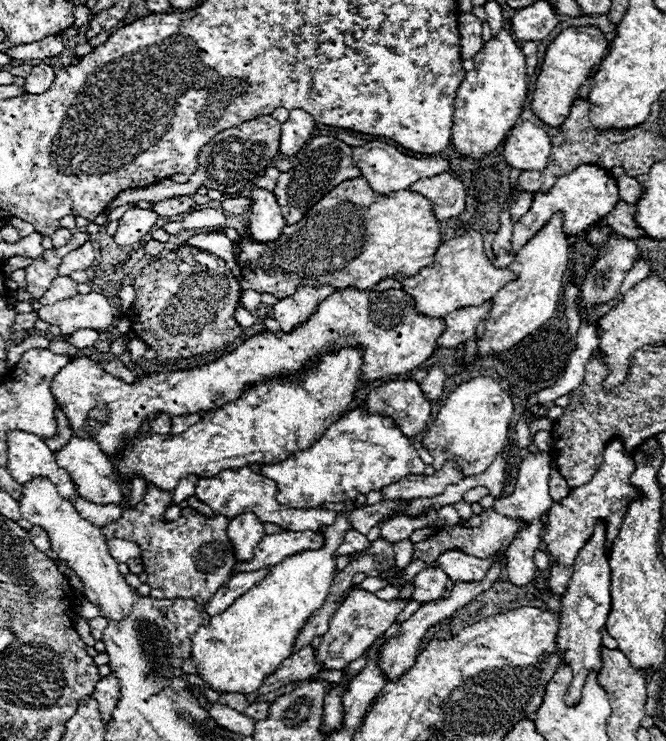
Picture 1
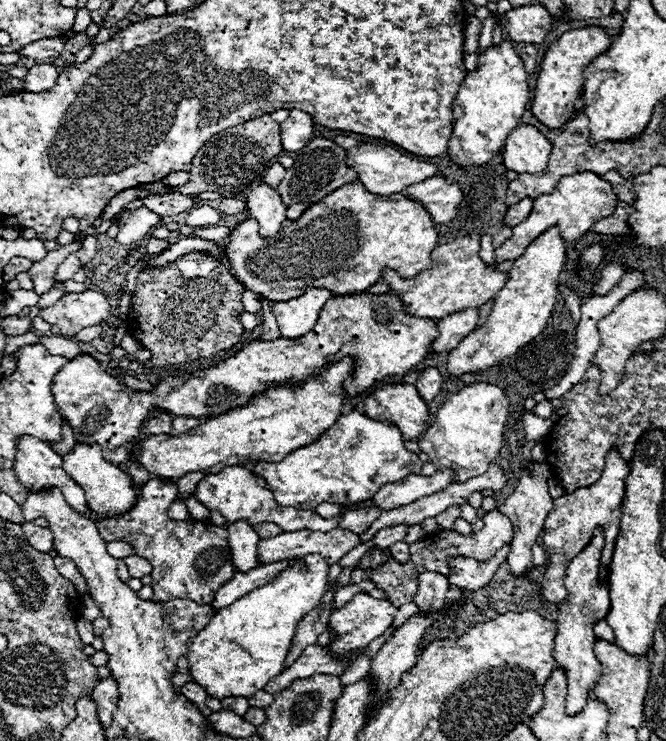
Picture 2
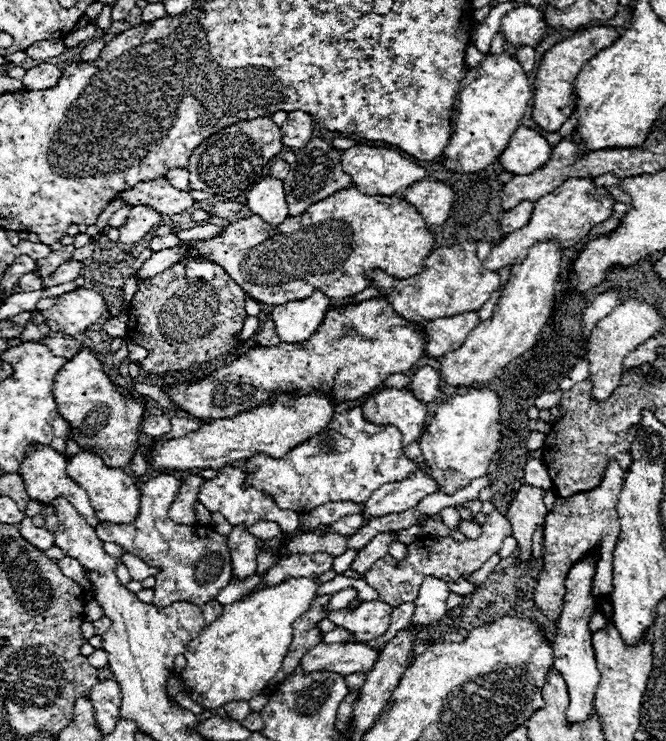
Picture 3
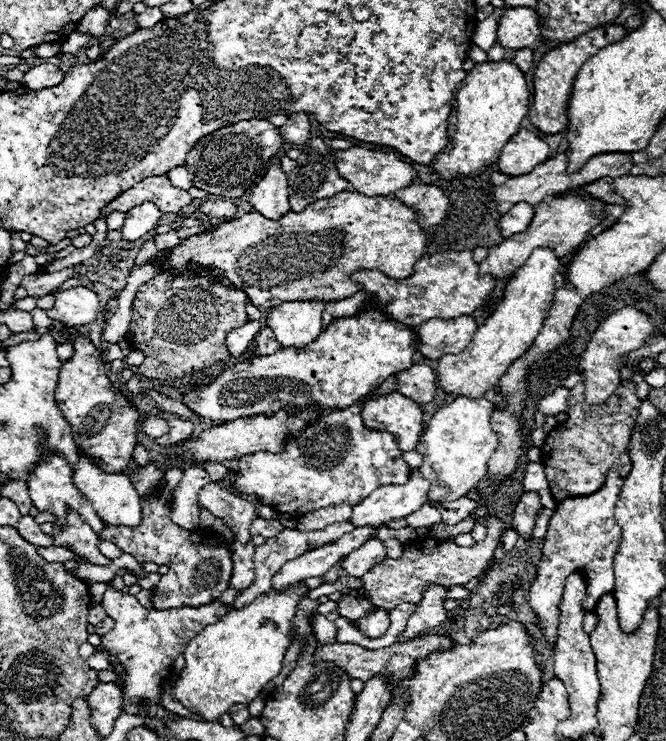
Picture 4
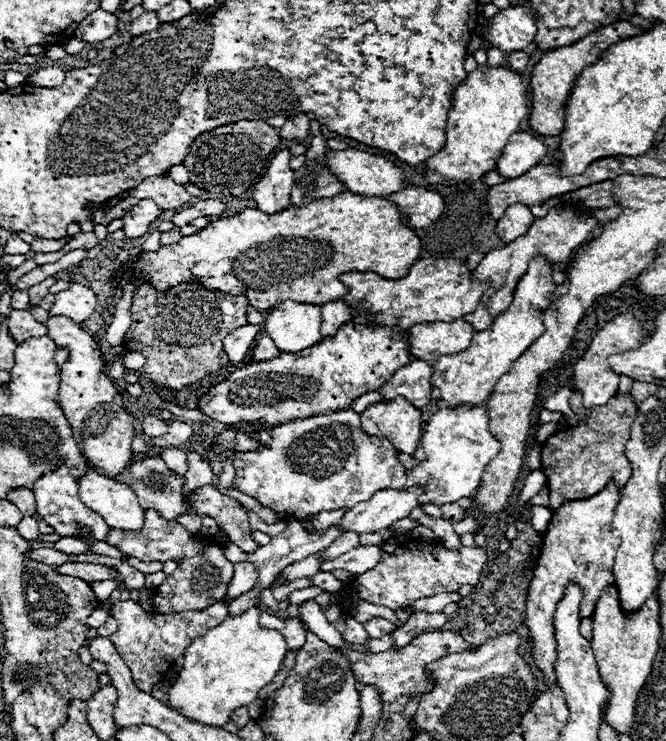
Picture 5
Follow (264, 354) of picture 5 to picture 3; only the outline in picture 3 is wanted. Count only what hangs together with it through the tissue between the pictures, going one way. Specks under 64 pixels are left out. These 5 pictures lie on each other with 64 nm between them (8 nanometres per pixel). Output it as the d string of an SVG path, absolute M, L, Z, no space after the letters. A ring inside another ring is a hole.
M264 312L262 330L258 332L256 342L258 342L260 346L276 346L276 344L280 344L278 334L276 334L276 330L274 330L274 320L272 320L272 314L270 314L270 312Z

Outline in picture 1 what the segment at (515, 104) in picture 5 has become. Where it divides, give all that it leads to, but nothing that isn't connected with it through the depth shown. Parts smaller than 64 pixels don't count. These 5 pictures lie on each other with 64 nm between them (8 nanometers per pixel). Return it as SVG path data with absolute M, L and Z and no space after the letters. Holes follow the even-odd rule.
M502 28L484 48L474 56L474 68L466 74L458 88L454 104L452 144L460 154L474 158L490 154L506 134L516 126L526 98L526 60L522 48L514 42L512 34Z

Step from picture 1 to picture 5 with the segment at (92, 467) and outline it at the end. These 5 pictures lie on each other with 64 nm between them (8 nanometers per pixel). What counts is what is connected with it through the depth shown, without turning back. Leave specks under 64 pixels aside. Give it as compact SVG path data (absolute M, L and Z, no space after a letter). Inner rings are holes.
M90 466L88 472L78 478L78 484L80 500L84 500L94 512L100 512L110 528L140 530L144 526L144 510L128 484L98 474Z

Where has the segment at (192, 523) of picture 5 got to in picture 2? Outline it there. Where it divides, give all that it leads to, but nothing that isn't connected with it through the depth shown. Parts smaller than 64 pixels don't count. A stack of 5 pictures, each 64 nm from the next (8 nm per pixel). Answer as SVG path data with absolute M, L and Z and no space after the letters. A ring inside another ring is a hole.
M176 498L176 500L170 504L170 508L168 508L168 516L170 516L172 520L186 520L190 514L188 514L188 508L186 508L184 500Z

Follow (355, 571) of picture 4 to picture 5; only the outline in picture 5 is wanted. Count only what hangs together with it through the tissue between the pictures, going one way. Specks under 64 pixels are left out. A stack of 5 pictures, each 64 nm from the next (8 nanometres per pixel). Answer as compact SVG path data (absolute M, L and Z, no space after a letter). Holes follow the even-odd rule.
M358 546L358 548L352 548L352 552L346 552L344 556L338 556L336 560L322 564L322 572L342 568L342 570L350 572L352 576L360 576L360 574L368 572L370 568L374 568L378 564L380 556L382 556L380 546Z

